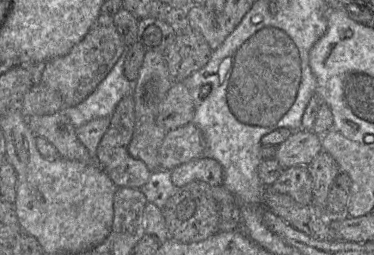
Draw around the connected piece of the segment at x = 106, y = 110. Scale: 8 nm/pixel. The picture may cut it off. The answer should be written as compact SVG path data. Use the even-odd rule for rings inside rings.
M126 50L116 61L107 76L96 89L76 106L64 106L60 110L75 128L96 118L110 117L120 100L132 94L133 83L124 76Z

